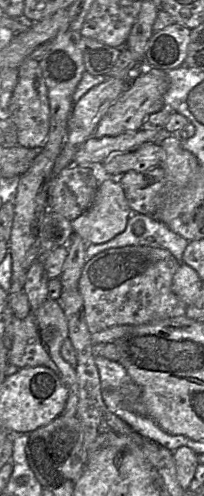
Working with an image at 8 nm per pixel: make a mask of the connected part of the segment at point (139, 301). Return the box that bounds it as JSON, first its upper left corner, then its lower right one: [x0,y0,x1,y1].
[78,245,187,334]

